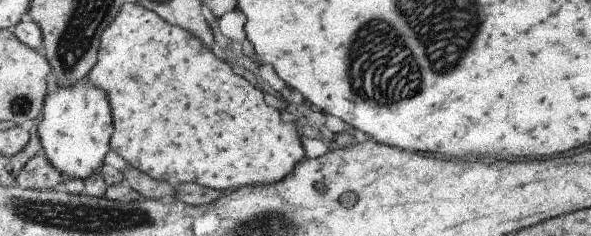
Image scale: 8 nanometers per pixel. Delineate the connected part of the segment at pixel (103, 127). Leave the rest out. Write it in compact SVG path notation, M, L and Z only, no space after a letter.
M89 82L67 84L65 88L57 86L55 92L45 94L39 118L37 134L43 146L41 152L59 172L81 180L93 170L99 172L103 156L111 150L109 140L113 134L113 116L105 90L99 90Z

